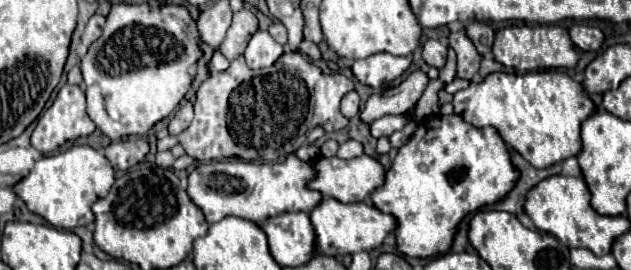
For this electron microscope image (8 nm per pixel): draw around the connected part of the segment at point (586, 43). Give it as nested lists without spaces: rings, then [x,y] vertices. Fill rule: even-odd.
[[[575,24],[575,26],[571,26],[569,34],[571,34],[571,40],[575,42],[575,46],[581,48],[583,52],[591,52],[591,50],[595,52],[595,50],[599,50],[601,44],[603,44],[603,38],[605,38],[599,28],[587,26],[587,24]]]

